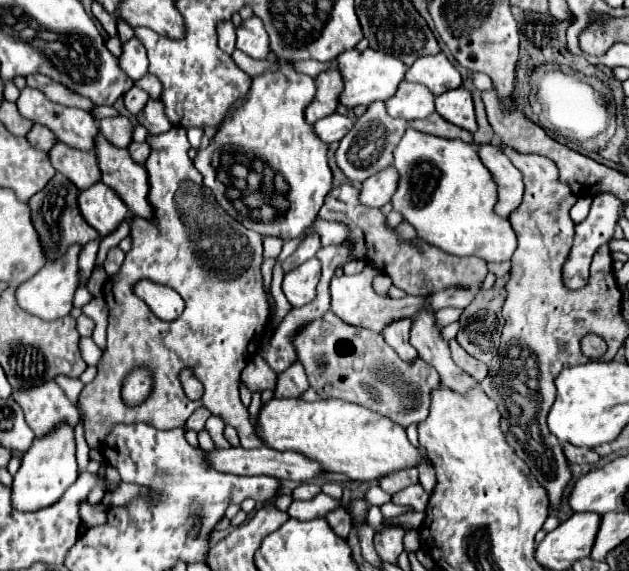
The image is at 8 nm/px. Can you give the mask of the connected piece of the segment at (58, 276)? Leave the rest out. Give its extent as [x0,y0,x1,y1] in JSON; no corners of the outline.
[16,245,82,321]

